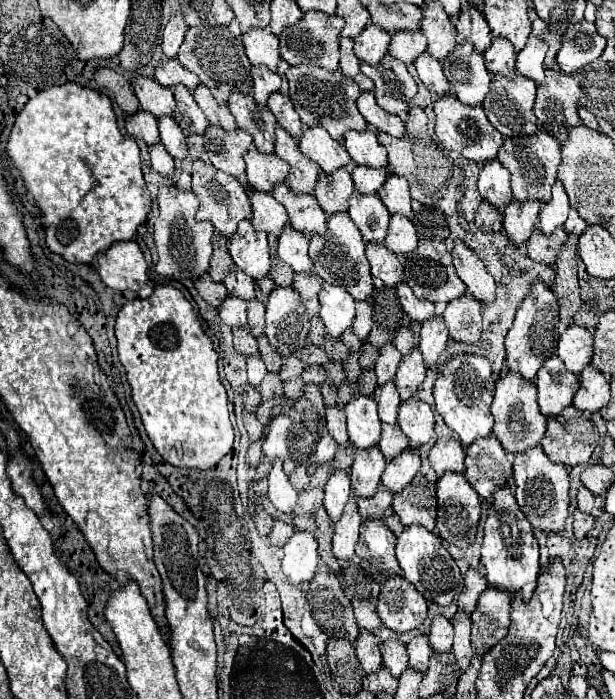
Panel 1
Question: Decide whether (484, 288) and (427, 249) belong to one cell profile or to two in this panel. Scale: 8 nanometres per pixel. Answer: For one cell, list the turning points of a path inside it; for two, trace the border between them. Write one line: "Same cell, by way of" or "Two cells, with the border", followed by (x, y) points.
Two cells, with the border (451, 253), (456, 272), (458, 273), (458, 276), (462, 279), (462, 282), (464, 282), (464, 284), (467, 286), (467, 293)

